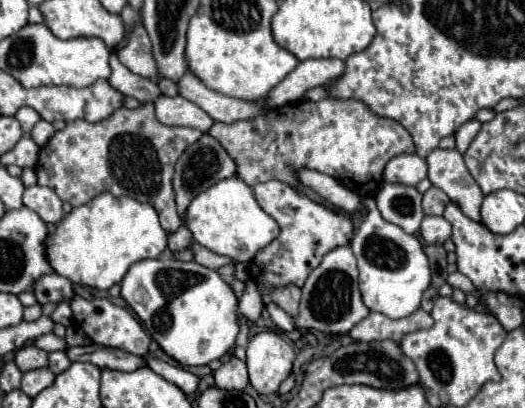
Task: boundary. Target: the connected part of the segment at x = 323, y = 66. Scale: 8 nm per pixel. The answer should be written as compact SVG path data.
M307 59L301 61L267 97L271 107L283 107L293 101L301 101L313 87L339 79L345 71L341 59Z

